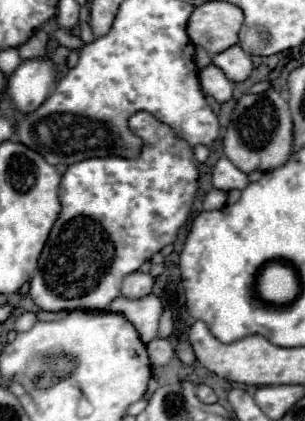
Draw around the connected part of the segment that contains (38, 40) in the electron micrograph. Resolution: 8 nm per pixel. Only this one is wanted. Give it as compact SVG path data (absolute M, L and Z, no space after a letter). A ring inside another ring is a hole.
M34 30L32 36L18 48L20 52L20 58L22 60L28 60L28 58L36 58L36 56L42 56L44 54L44 48L46 48L46 42L48 42L48 32L46 30Z

